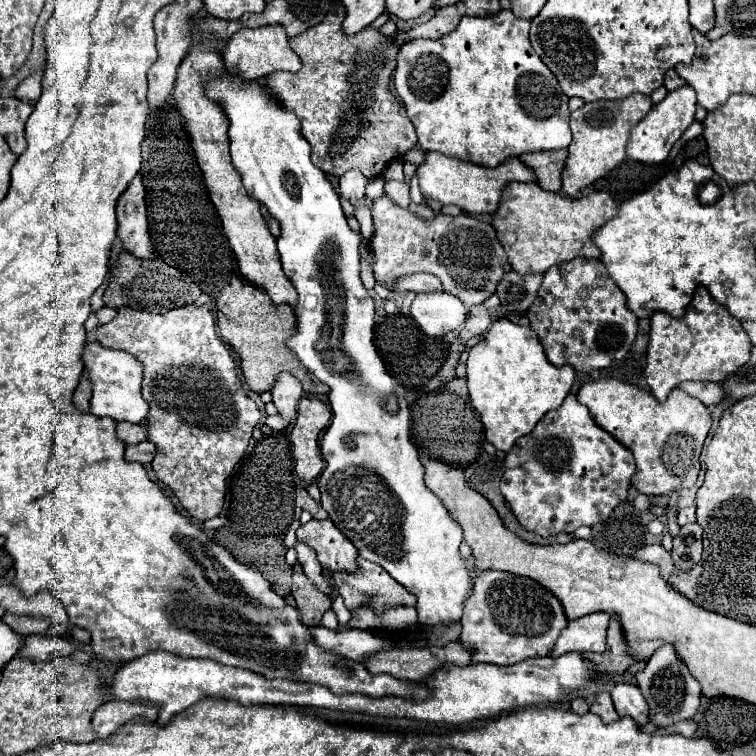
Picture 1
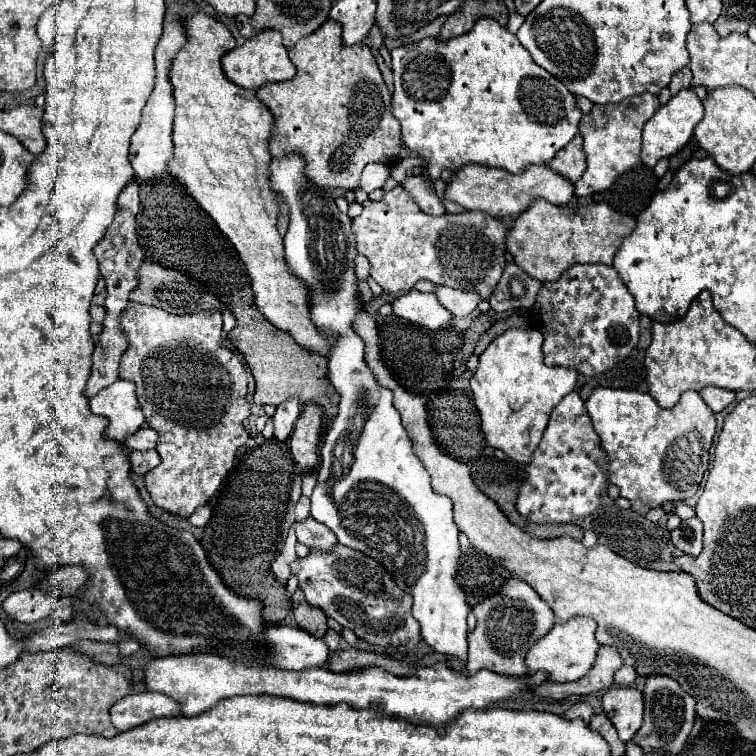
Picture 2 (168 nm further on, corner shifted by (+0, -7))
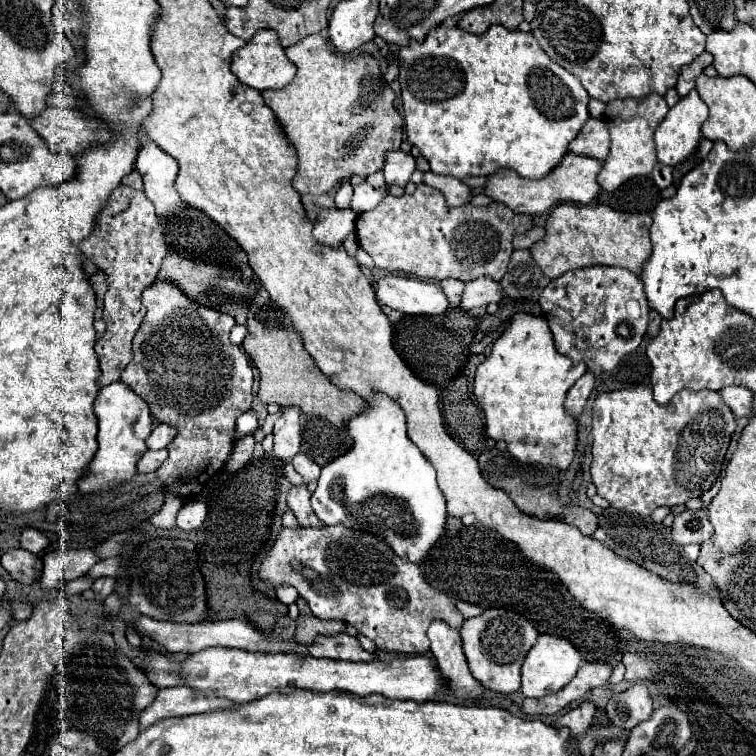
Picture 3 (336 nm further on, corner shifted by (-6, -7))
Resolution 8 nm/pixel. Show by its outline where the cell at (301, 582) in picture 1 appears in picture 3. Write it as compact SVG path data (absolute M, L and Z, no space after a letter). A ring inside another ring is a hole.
M302 597L296 599L298 603L298 609L300 609L300 615L296 619L296 639L302 643L302 645L312 645L316 637L320 635L338 635L344 631L346 623L344 621L338 621L338 619L318 619L312 615L310 607L306 605L306 601Z

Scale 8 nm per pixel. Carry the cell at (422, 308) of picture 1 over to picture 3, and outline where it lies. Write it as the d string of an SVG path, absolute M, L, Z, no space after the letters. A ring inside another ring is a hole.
M388 275L376 283L376 299L406 315L442 315L448 309L446 295L436 283L412 281Z

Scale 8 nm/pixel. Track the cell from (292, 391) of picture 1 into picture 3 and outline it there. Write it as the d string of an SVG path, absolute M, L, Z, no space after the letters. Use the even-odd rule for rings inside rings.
M284 407L282 417L274 425L274 455L282 461L290 461L300 451L302 427L300 427L302 411L298 407Z

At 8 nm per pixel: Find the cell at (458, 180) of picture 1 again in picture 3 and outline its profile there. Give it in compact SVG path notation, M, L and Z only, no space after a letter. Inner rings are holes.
M568 153L560 165L556 165L546 177L542 179L522 179L516 171L510 169L500 169L496 173L492 173L490 177L486 177L486 185L484 185L484 195L490 197L496 203L502 203L506 207L510 207L516 213L526 213L526 215L542 215L546 211L550 211L554 205L558 205L560 201L570 201L576 205L586 205L590 203L596 193L598 193L598 183L596 183L596 175L602 169L600 161L594 161L590 157L582 157L582 155L572 155Z

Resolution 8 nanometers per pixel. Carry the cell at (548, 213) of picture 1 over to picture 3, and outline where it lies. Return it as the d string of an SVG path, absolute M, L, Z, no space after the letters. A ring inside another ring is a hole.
M560 203L546 219L544 239L534 243L528 251L550 279L560 277L570 269L590 265L614 265L638 273L650 255L650 225L652 219L648 213L624 213L608 205L576 207L572 203Z

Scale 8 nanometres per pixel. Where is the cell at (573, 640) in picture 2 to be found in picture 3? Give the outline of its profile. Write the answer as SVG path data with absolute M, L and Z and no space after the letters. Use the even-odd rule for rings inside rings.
M540 635L536 645L528 651L526 661L522 665L522 693L524 697L542 697L560 691L564 685L568 685L574 675L578 673L584 657L576 649L574 643L570 643L564 637L558 635Z

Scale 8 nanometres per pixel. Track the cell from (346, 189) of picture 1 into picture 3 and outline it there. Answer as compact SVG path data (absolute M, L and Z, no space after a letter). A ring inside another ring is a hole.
M388 151L384 157L382 173L388 187L392 185L404 187L410 181L410 175L414 169L416 169L416 163L412 155L406 155L402 151Z

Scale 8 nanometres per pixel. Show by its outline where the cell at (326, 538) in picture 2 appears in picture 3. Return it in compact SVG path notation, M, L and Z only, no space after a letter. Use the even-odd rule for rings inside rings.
M302 485L302 487L292 487L292 491L290 491L290 495L288 495L288 507L290 507L290 511L294 513L294 517L298 519L298 523L300 523L302 527L314 527L314 529L326 527L326 525L314 515L314 511L312 511L312 507L310 507L310 493L308 493L306 485Z

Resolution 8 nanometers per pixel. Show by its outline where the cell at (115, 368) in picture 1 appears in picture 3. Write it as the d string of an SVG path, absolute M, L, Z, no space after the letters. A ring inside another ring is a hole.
M122 381L100 389L94 401L94 415L98 419L98 453L78 481L82 495L94 495L128 481L136 473L138 459L148 451L144 439L152 431L152 417L146 401Z

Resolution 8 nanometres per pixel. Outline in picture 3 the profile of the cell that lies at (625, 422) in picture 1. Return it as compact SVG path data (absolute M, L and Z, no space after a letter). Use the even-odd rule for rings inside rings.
M648 387L600 393L592 407L592 481L598 487L598 495L608 499L612 507L638 513L642 517L652 515L652 511L660 505L684 505L688 499L700 497L708 491L720 475L734 429L734 415L722 403L720 395L710 389L684 389L674 395L666 407L652 399L652 389Z

